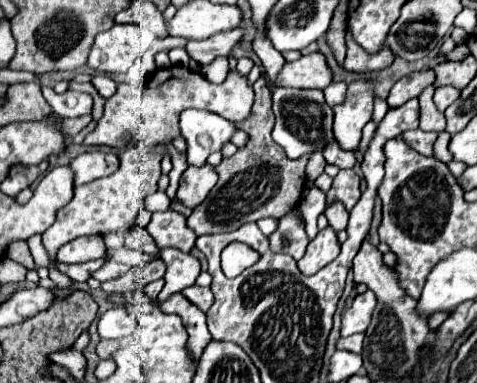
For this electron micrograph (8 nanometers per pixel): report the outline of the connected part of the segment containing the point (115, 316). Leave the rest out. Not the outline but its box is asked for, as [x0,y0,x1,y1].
[98,307,136,339]

